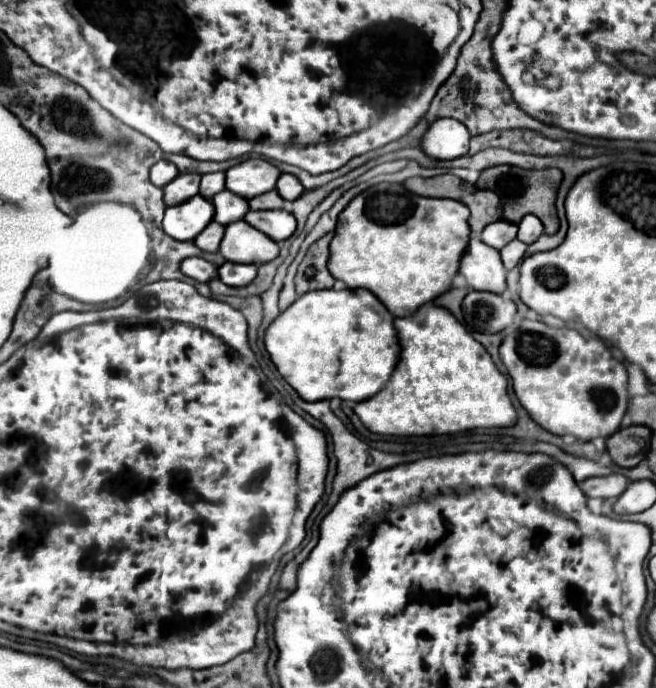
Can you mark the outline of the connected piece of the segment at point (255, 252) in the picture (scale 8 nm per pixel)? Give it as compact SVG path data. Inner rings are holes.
M236 221L226 227L220 253L232 263L254 263L262 265L278 257L278 243L254 229L246 221Z

